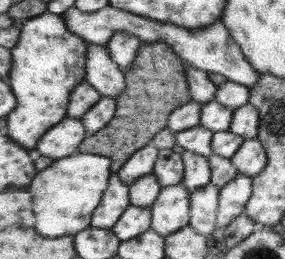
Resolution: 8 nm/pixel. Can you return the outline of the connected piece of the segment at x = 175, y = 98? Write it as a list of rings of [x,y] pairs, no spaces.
[[[165,42],[143,43],[125,74],[126,87],[115,99],[113,119],[93,135],[87,135],[87,139],[79,147],[80,153],[109,156],[113,161],[113,173],[122,170],[135,151],[142,150],[153,142],[159,131],[167,128],[167,118],[171,111],[193,100],[186,75],[186,63]]]

